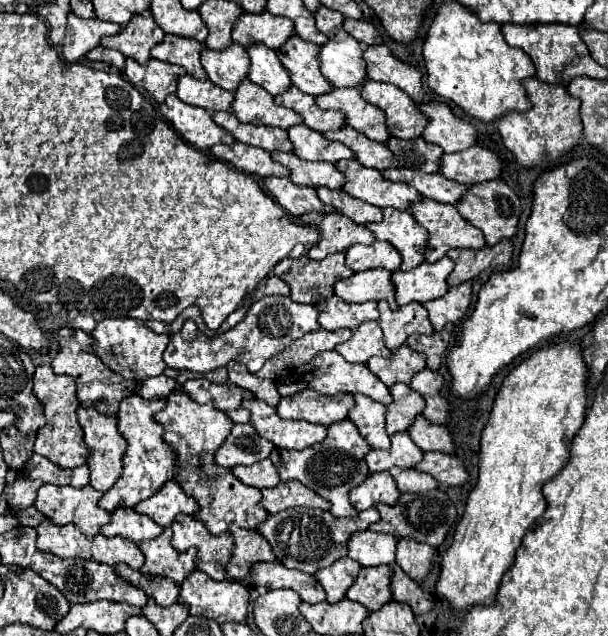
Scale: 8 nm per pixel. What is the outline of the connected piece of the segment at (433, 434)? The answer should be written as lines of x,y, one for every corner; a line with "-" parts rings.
424,416
416,418
412,430
408,430
410,438
424,450
424,452
444,452
454,454
454,440
446,426
432,424

